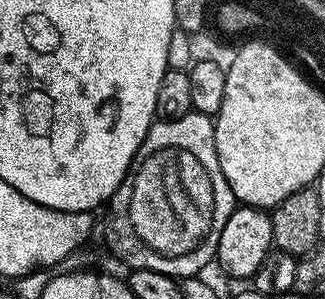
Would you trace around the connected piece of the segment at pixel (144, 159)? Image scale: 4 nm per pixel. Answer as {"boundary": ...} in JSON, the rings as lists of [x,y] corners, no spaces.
{"boundary":[[[189,112],[183,114],[180,118],[157,120],[152,123],[146,140],[142,140],[142,144],[138,148],[138,152],[132,161],[132,166],[128,169],[127,176],[124,177],[122,184],[116,189],[115,194],[113,194],[110,199],[110,207],[112,206],[113,214],[112,219],[108,222],[108,246],[122,261],[129,262],[129,267],[131,267],[132,270],[153,270],[154,272],[162,272],[177,280],[191,278],[204,272],[200,270],[206,269],[208,261],[211,263],[213,259],[215,259],[218,240],[222,236],[222,228],[226,228],[226,220],[230,220],[230,216],[237,205],[238,203],[234,192],[230,188],[230,184],[226,184],[226,176],[222,176],[222,164],[218,164],[216,127],[213,119],[206,114]]]}

